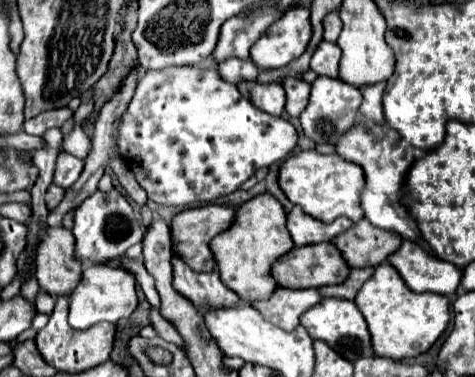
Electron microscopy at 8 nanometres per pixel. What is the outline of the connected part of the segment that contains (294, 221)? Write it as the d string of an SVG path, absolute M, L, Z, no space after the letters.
M293 206L293 210L287 216L287 230L293 236L295 246L307 246L307 244L319 244L319 242L331 242L337 238L341 232L349 230L353 226L351 220L337 218L331 224L313 220L311 216L305 216L301 208Z

